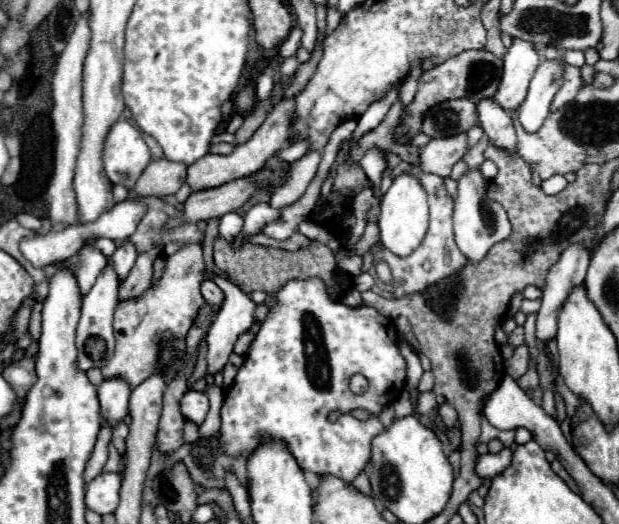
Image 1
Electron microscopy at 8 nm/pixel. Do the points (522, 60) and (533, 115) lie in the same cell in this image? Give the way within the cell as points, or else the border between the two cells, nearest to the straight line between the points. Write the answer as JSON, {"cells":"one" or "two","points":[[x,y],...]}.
{"cells":"two","points":[[517,111],[523,100],[525,100],[530,81],[542,60]]}

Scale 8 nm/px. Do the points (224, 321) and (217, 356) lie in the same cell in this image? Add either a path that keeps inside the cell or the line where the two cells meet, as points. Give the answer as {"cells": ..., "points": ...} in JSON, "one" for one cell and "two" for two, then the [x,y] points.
{"cells":"one","points":[[217,339]]}

